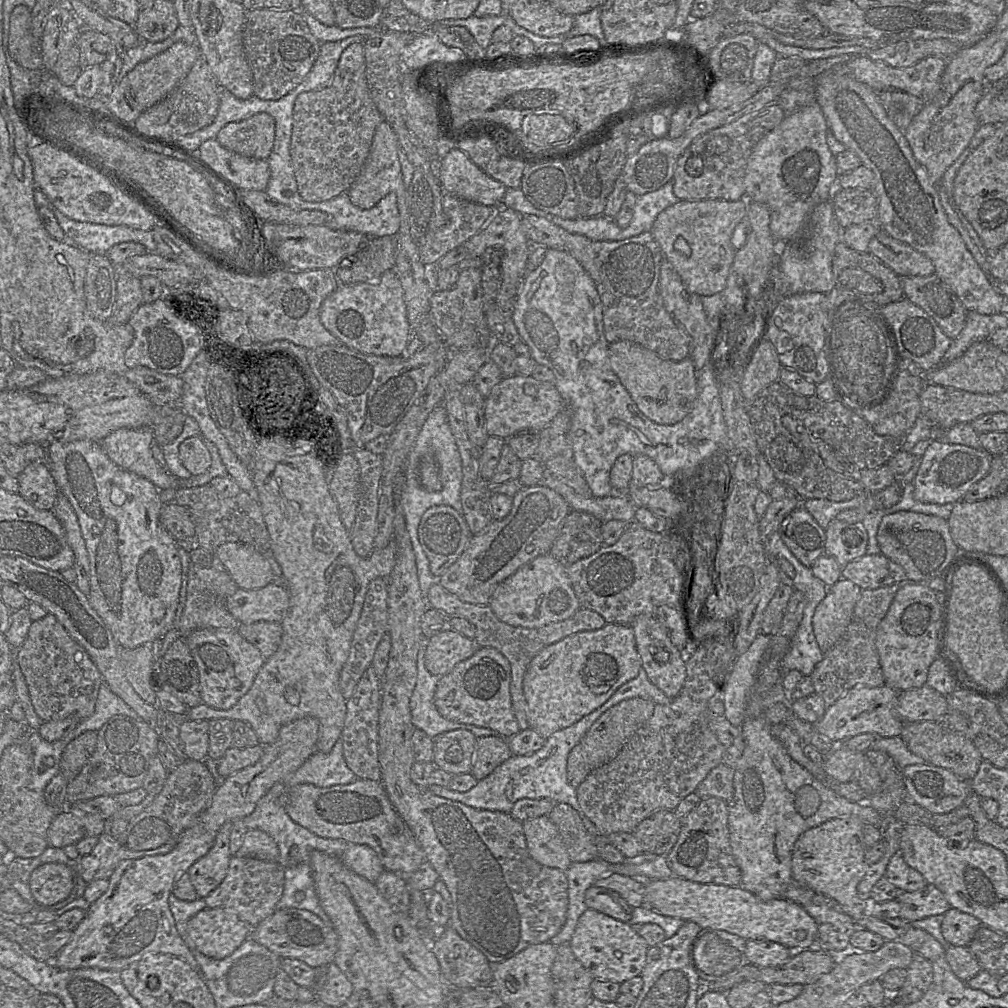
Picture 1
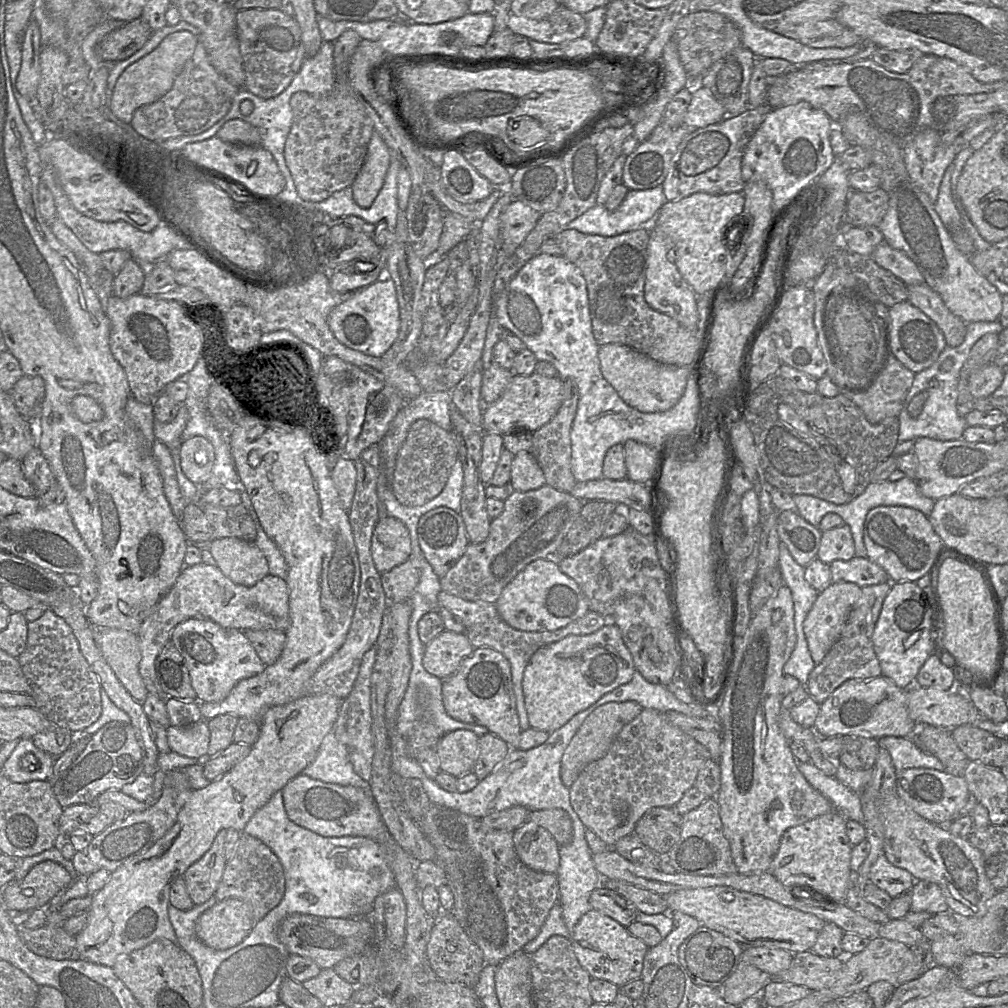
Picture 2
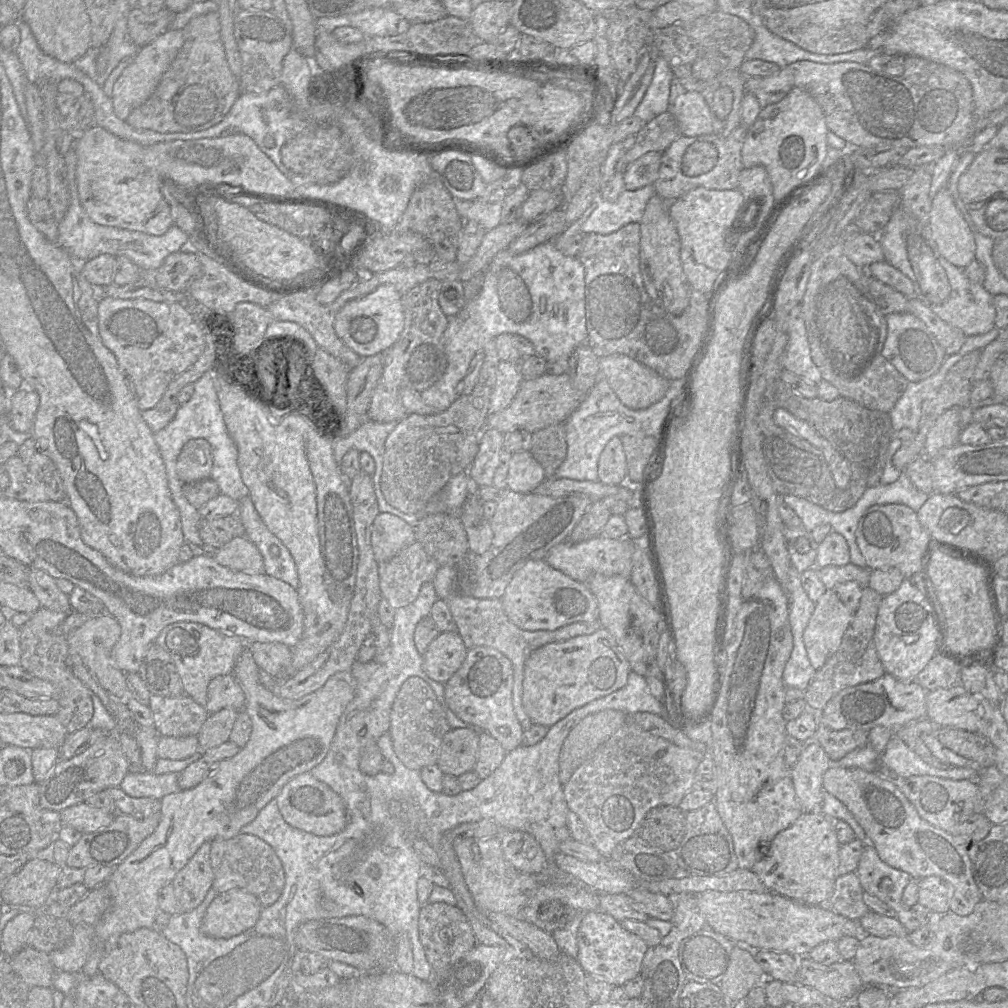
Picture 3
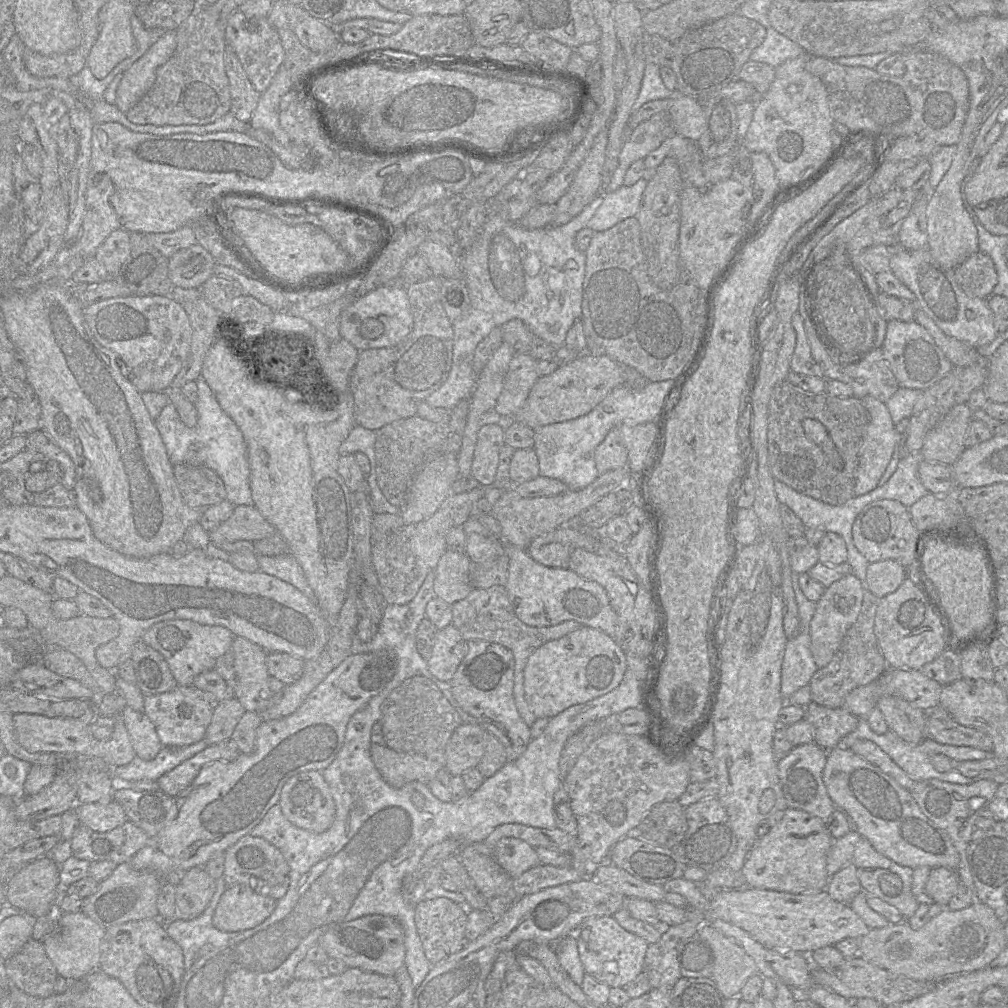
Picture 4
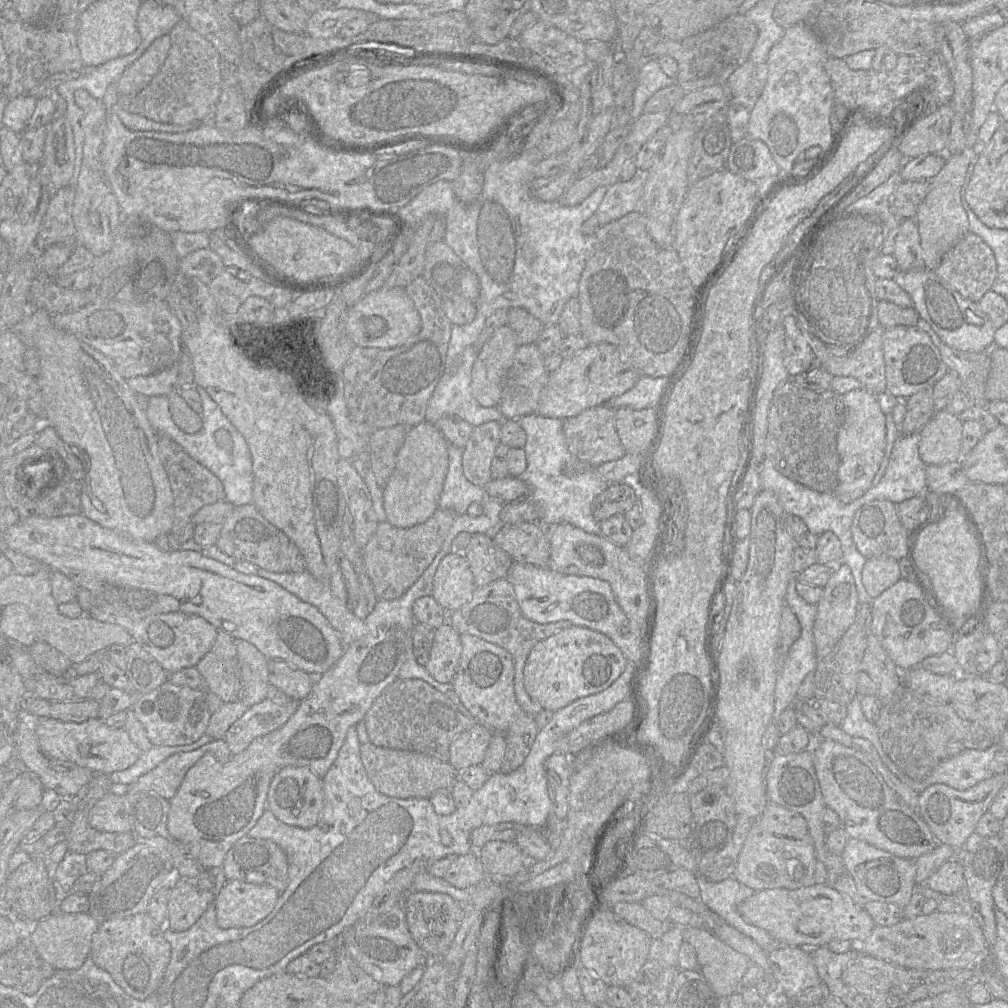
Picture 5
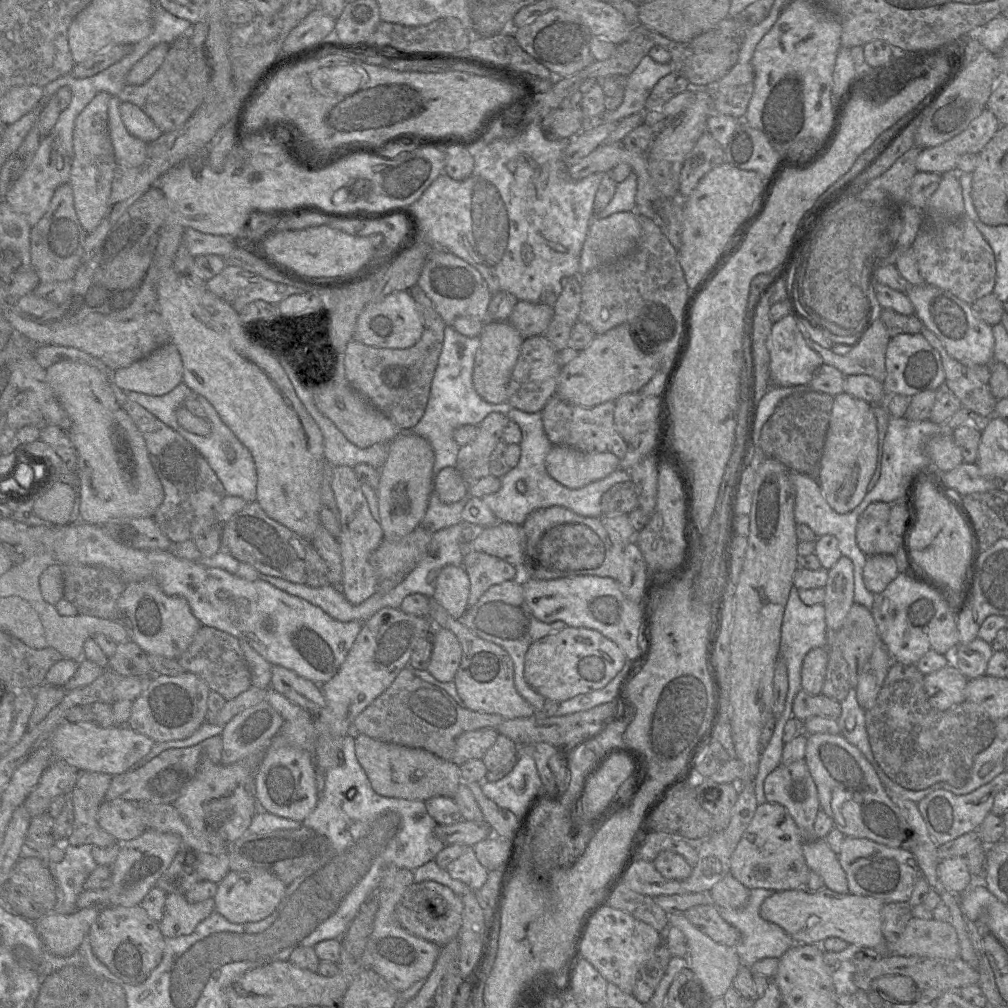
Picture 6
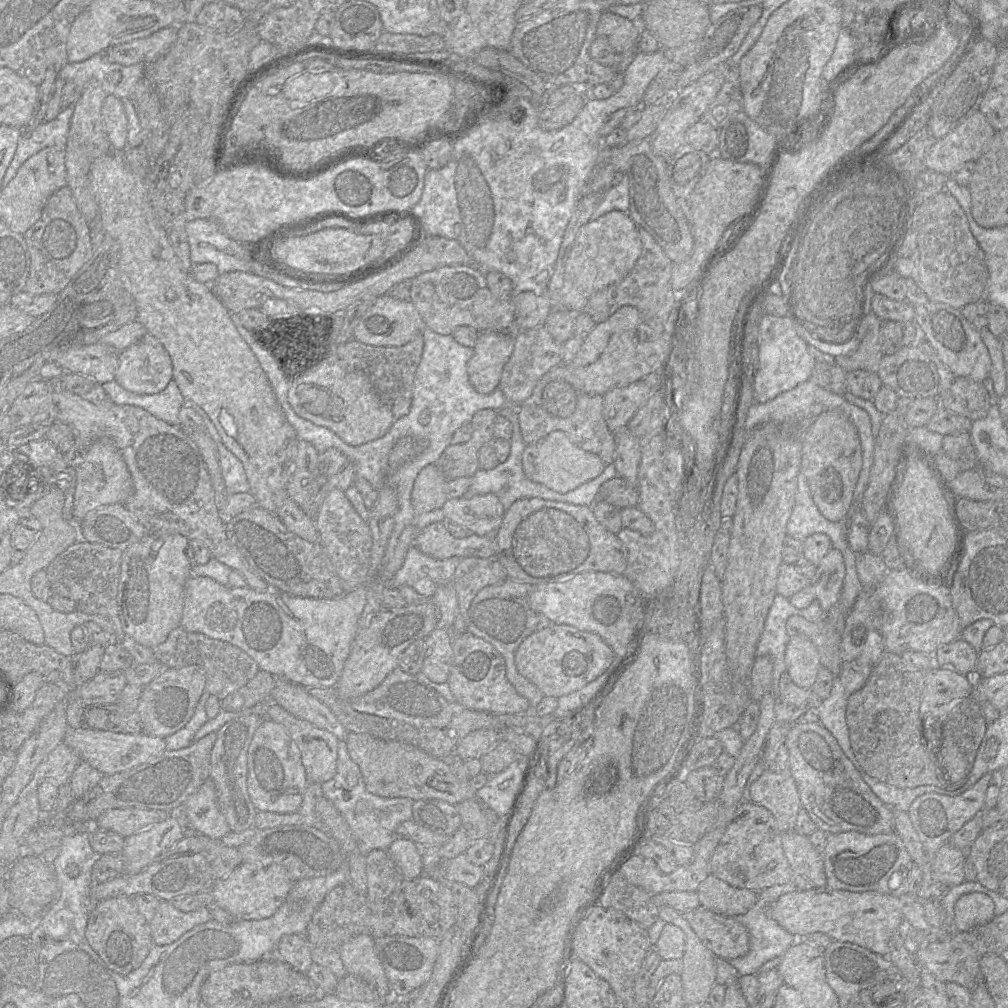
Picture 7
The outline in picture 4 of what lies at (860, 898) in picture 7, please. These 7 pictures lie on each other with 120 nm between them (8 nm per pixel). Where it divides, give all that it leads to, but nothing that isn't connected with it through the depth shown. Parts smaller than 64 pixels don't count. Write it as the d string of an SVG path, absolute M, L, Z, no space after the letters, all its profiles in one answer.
M751 887L721 890L708 902L707 921L713 920L722 920L743 929L766 949L793 950L808 957L814 951L826 946L835 945L846 938L860 939L870 930L864 921L853 911L850 904L833 900L826 889L804 894L791 894Z

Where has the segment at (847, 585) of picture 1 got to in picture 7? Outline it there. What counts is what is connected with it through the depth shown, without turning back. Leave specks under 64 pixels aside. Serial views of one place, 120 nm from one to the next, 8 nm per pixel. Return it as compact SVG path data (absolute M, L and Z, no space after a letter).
M831 548L817 565L811 584L815 587L816 601L823 612L829 611L840 599L845 578L845 563L842 553Z

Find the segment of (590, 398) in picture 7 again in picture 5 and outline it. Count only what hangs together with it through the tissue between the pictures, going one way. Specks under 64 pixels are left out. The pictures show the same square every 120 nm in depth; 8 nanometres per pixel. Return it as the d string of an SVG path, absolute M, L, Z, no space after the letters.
M602 404L584 410L580 414L563 420L563 431L569 451L592 468L623 457L626 450L615 426L616 409Z

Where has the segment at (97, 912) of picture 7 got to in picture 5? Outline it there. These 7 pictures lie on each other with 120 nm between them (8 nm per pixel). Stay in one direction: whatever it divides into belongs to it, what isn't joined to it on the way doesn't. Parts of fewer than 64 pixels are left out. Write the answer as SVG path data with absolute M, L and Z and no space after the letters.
M147 912L107 920L99 924L93 935L90 955L98 966L111 974L127 994L144 1000L156 992L171 959L171 945L164 932L164 925L157 923Z

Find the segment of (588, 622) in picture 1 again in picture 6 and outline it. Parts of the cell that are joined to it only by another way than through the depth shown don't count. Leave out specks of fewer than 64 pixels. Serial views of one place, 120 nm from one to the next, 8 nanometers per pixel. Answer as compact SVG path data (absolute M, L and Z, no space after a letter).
M521 577L491 586L473 606L466 609L459 621L474 634L500 646L510 655L514 664L516 690L535 711L540 711L546 699L526 682L524 678L524 658L532 643L551 633L557 633L567 626L561 621L544 623L537 620L524 600L522 583L523 578Z

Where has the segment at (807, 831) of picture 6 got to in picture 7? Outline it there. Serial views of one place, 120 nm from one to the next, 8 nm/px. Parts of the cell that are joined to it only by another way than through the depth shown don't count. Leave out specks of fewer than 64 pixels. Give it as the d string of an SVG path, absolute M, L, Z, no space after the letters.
M766 769L751 784L748 799L771 812L780 832L794 831L802 805L789 769L779 773Z

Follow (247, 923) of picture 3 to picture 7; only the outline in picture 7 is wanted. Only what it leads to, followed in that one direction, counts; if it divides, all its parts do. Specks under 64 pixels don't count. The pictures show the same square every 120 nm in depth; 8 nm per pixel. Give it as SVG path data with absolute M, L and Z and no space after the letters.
M241 863L226 877L216 880L211 891L214 904L226 910L235 920L261 920L272 916L285 902L294 881L278 864Z

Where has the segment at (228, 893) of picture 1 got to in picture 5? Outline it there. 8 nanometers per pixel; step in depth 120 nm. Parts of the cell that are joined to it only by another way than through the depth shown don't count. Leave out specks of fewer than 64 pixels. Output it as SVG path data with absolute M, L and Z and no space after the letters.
M241 837L227 852L222 871L228 881L241 880L248 883L268 885L283 892L288 886L289 861L284 850L268 839Z

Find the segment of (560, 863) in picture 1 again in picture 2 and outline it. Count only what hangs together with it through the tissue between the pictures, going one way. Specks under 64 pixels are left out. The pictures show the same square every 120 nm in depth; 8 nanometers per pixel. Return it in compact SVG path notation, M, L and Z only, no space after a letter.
M527 820L512 835L515 851L527 867L556 874L560 865L559 845L546 829Z

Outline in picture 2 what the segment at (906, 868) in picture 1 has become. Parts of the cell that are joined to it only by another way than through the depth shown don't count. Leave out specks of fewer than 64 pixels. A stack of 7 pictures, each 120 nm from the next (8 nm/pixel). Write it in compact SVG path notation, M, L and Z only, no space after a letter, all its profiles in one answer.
M880 855L869 872L869 882L876 885L892 898L908 892L915 884L910 872L891 864L884 855Z

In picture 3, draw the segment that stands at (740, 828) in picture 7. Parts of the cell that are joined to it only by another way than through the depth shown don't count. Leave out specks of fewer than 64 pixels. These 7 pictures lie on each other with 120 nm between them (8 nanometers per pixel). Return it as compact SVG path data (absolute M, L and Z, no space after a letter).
M804 812L770 842L769 849L752 867L767 891L807 905L826 905L838 875L841 844L833 820L821 812Z

